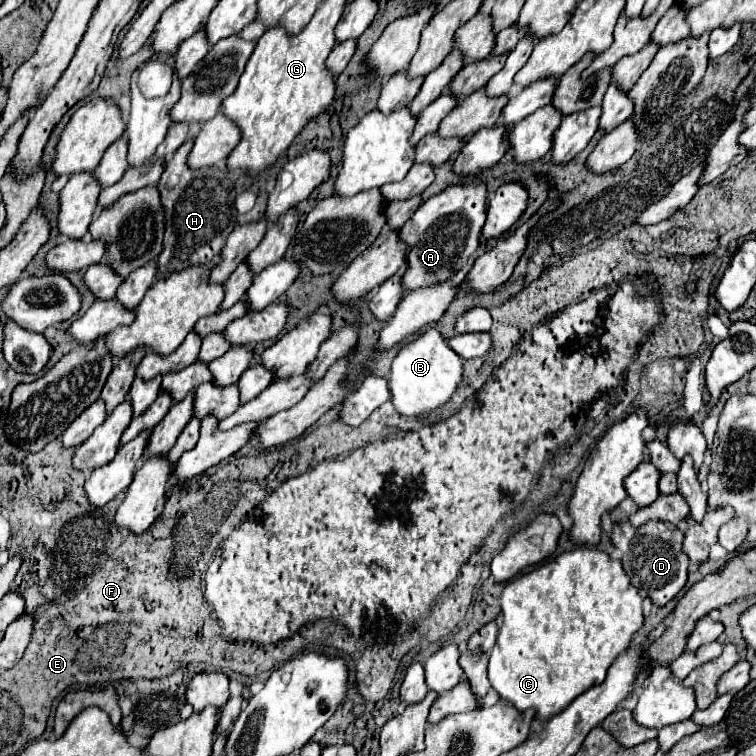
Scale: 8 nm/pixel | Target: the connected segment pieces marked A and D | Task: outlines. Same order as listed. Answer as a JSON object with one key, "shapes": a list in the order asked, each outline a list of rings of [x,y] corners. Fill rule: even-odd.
{"shapes":[[[[471,181],[463,185],[449,185],[441,193],[429,197],[415,215],[401,227],[401,239],[407,243],[407,267],[405,267],[405,291],[413,291],[417,287],[433,285],[437,281],[445,281],[445,277],[451,277],[459,273],[465,265],[469,255],[477,249],[481,227],[487,217],[487,187],[481,181]]],[[[629,521],[615,523],[611,543],[623,553],[621,563],[631,583],[643,591],[655,605],[669,603],[687,583],[687,555],[681,551],[683,533],[669,521],[647,521],[641,527],[633,527]]]]}

